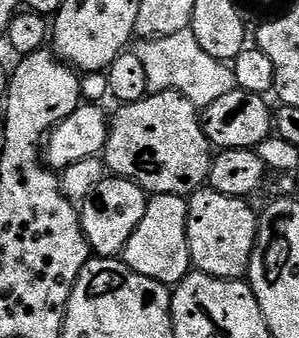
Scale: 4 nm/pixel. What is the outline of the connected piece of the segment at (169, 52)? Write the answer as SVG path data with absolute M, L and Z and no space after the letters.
M190 29L177 31L172 35L148 38L140 43L142 44L137 45L134 51L141 62L151 95L178 92L201 110L237 87L233 69L227 63L206 54Z

